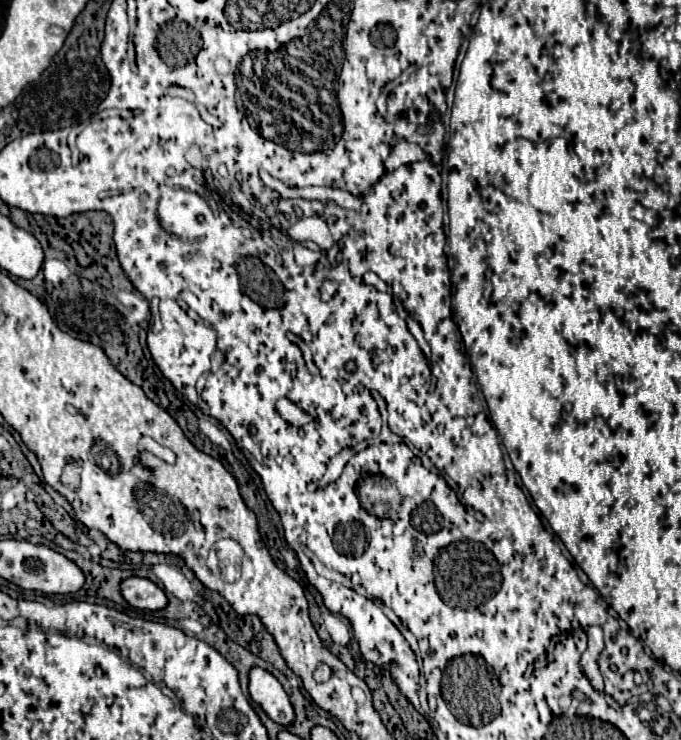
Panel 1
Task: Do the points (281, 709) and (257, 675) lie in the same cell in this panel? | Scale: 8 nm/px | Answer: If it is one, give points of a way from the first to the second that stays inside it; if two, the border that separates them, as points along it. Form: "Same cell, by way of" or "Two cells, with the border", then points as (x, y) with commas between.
Same cell, by way of (270, 693)

